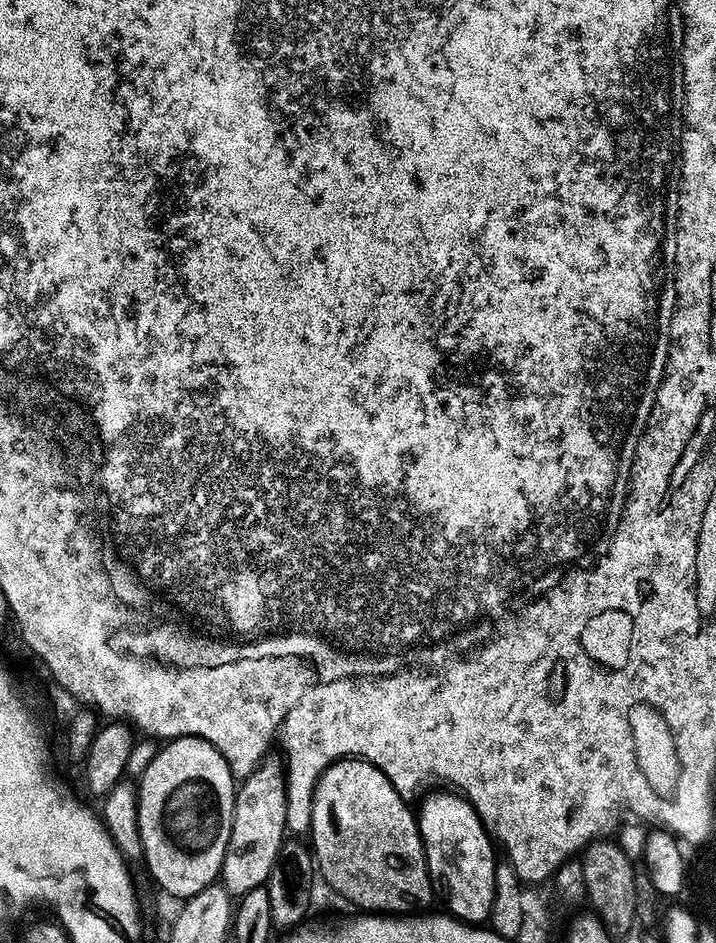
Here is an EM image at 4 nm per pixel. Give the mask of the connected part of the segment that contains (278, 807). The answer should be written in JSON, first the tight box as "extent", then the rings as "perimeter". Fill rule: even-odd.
{"extent":[221,759,288,898],"perimeter":[[[267,759],[245,779],[237,791],[234,826],[230,846],[221,872],[224,887],[234,898],[243,898],[252,890],[267,885],[275,875],[288,840],[288,788],[286,768],[281,759]]]}

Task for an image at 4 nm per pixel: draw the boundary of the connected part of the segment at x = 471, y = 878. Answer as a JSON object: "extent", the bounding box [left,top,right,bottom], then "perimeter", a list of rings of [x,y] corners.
{"extent":[418,790,498,926],"perimeter":[[[452,790],[444,791],[448,792],[429,795],[429,800],[418,808],[420,833],[424,839],[432,883],[436,886],[439,899],[448,903],[447,911],[457,920],[484,926],[492,919],[498,867],[497,849],[492,837],[488,835],[488,829],[480,821],[476,807],[463,795]]]}

